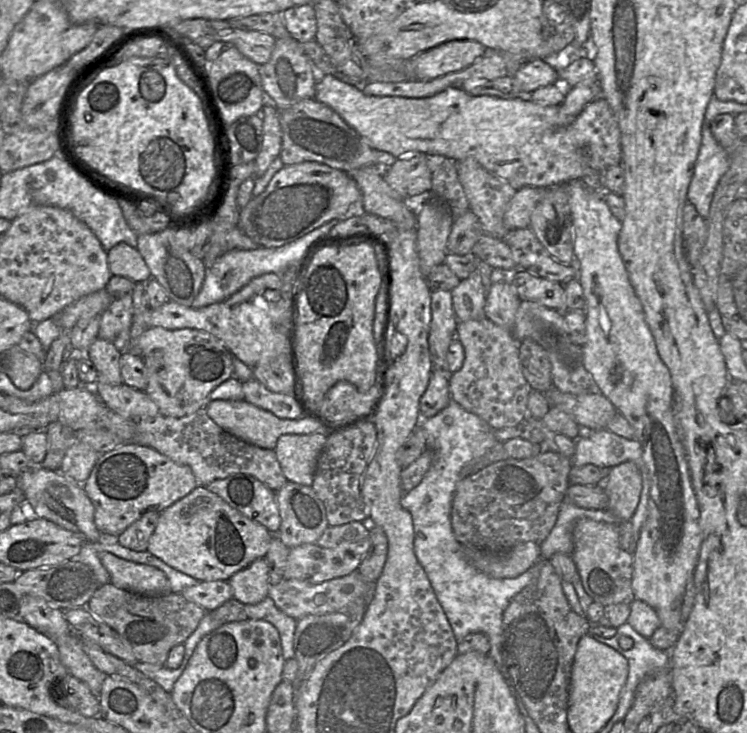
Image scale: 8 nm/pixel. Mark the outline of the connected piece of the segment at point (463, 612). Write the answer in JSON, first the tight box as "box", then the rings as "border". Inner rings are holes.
{"box":[401,398,534,666],"border":[[[451,398],[447,407],[431,418],[421,419],[419,427],[426,432],[426,448],[433,453],[433,461],[421,482],[403,494],[401,506],[412,517],[414,541],[413,549],[417,560],[424,569],[435,596],[440,603],[457,641],[470,633],[483,633],[487,636],[490,650],[488,655],[500,666],[500,643],[502,616],[511,599],[528,585],[534,575],[534,566],[516,578],[495,579],[478,571],[464,556],[464,548],[457,541],[451,526],[453,496],[459,481],[473,473],[471,465],[497,445],[494,429],[479,416],[468,412]]]}

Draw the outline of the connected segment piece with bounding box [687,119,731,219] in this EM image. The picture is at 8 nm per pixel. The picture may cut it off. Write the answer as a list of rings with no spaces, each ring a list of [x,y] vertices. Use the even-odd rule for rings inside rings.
[[[704,119],[701,145],[688,187],[687,201],[693,204],[705,219],[709,215],[717,185],[729,168],[730,157],[713,136],[710,123]]]

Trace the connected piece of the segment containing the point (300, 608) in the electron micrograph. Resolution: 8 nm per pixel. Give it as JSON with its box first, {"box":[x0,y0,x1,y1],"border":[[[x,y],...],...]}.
{"box":[268,570,374,620],"border":[[[357,570],[348,575],[327,580],[318,584],[298,579],[282,579],[276,585],[270,585],[268,597],[276,607],[286,615],[299,620],[307,615],[323,615],[337,612],[359,598],[370,600],[374,584],[367,584]]]}

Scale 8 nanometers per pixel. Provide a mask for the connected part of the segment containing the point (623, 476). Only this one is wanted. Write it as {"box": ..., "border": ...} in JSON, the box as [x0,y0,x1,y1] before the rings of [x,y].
{"box":[603,461,642,521],"border":[[[627,461],[612,467],[603,488],[608,497],[607,510],[622,521],[630,521],[642,491],[642,475],[637,465]]]}

